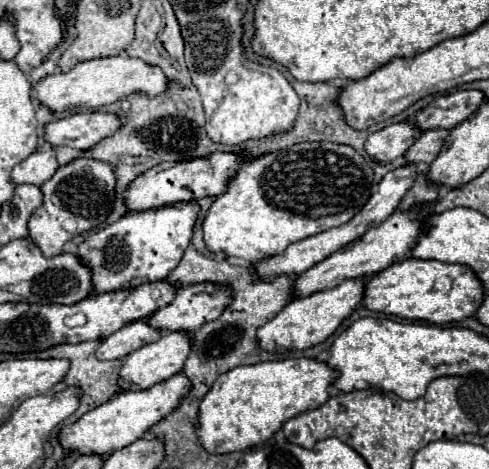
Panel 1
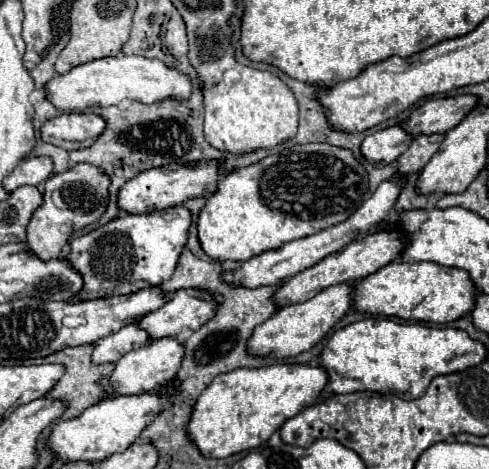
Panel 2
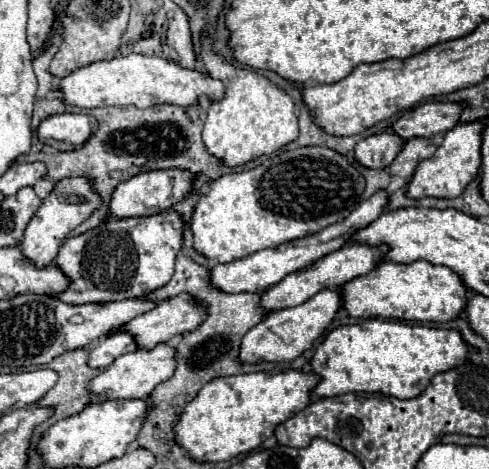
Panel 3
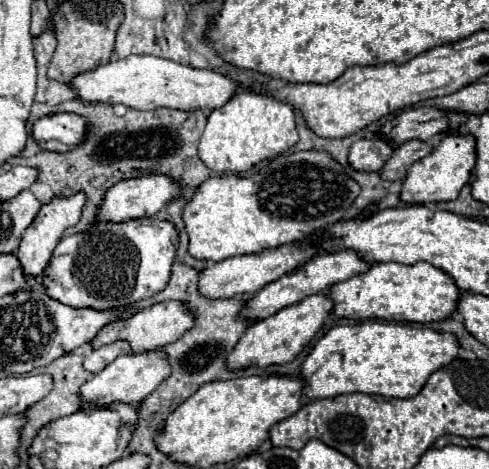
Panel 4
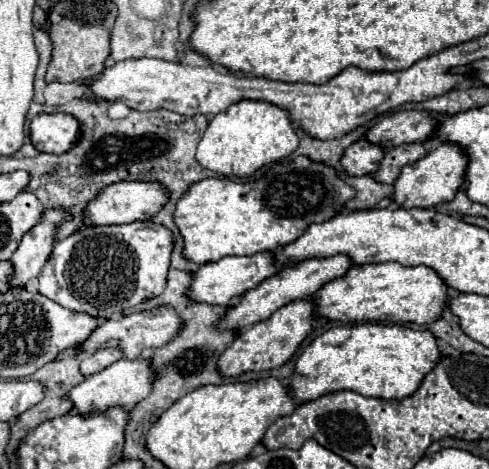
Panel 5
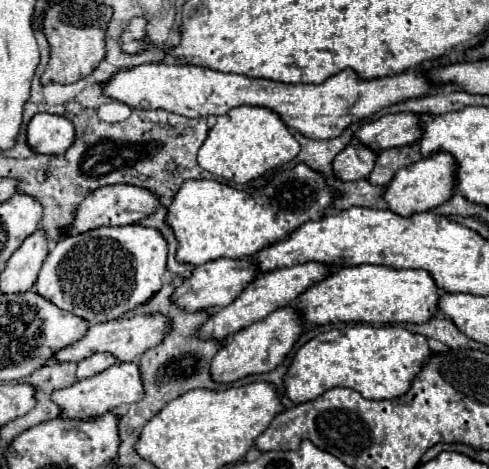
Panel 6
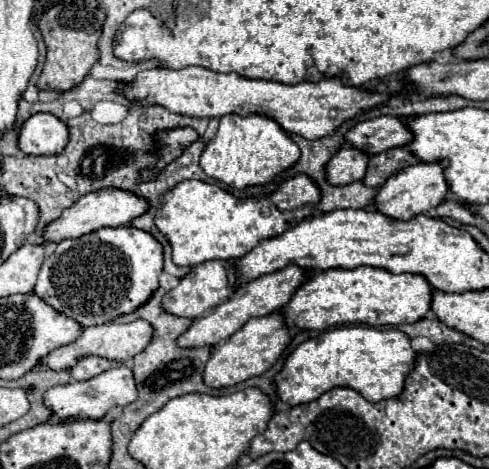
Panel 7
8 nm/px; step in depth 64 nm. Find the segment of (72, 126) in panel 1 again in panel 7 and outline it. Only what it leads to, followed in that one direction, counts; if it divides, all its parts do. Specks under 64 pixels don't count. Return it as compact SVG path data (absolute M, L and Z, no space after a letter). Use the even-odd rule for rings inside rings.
M52 114L30 116L20 132L20 148L26 154L60 154L68 144L68 126Z

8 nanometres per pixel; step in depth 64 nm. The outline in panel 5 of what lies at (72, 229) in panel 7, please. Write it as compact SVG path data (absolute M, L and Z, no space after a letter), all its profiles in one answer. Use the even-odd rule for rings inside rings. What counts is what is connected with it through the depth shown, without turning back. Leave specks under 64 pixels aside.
M124 180L110 184L88 204L88 216L84 216L84 224L130 224L136 220L150 220L156 216L162 206L168 202L170 192L162 182L138 182L138 180Z

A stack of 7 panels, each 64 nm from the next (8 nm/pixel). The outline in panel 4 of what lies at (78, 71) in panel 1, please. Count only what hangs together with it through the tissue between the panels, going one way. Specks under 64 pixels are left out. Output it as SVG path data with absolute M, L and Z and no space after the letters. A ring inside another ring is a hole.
M132 54L128 58L118 58L108 64L96 66L94 70L82 72L74 76L68 86L84 104L124 104L136 110L154 110L160 106L178 110L214 110L224 106L232 98L232 92L236 90L238 82L214 70L198 70L166 58Z

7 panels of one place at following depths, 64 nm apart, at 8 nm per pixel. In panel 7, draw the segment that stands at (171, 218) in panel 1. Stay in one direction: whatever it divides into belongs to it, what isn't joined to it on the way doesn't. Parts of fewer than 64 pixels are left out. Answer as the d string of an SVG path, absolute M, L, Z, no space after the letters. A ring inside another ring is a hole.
M134 226L100 228L80 238L66 238L58 242L56 250L40 268L34 294L58 312L66 310L66 314L84 328L106 324L144 304L158 288L162 268L164 250L152 234Z

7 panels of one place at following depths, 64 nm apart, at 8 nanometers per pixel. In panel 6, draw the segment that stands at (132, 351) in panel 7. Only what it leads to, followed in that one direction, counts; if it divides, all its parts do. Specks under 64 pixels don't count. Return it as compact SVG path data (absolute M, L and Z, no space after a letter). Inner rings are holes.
M138 314L132 318L122 318L122 320L110 320L110 322L102 322L102 324L94 324L88 328L86 336L78 342L74 342L72 346L66 346L64 350L56 352L54 356L60 362L80 362L96 352L110 352L114 354L120 362L134 362L138 360L148 348L158 346L166 334L170 332L170 318L162 316L162 314Z

